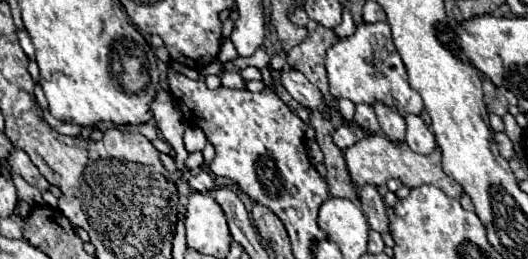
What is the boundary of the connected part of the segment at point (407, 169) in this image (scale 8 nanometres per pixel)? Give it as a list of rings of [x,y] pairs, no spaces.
[[[379,132],[379,134],[365,136],[365,138],[357,140],[353,146],[345,148],[343,158],[345,158],[345,166],[347,166],[347,172],[349,172],[351,184],[355,188],[361,188],[365,184],[383,186],[387,180],[399,178],[409,188],[417,188],[417,186],[423,186],[423,184],[433,184],[433,186],[441,188],[451,198],[459,198],[461,192],[463,192],[463,188],[443,172],[439,148],[435,152],[427,154],[427,156],[421,156],[421,154],[413,152],[411,148],[407,148],[407,144],[395,144]]]

